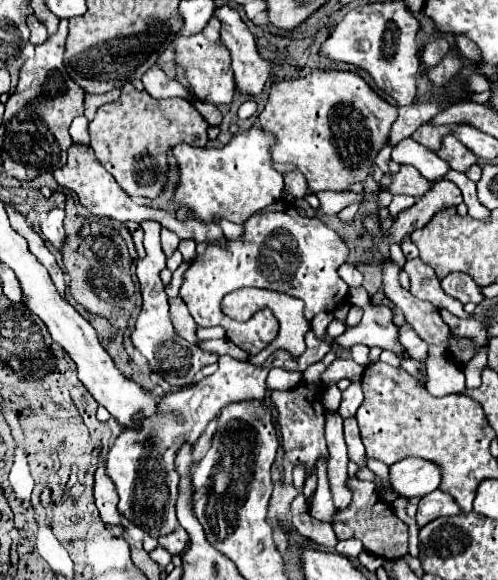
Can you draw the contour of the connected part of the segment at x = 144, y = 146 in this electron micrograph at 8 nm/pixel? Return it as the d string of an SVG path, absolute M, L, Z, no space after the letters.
M128 82L122 88L120 100L104 104L96 110L96 116L90 122L90 146L94 148L102 166L122 186L122 190L126 190L130 196L144 196L154 200L166 186L170 170L168 152L182 142L192 146L206 146L206 132L208 122L190 100L156 100L146 90L138 92Z

